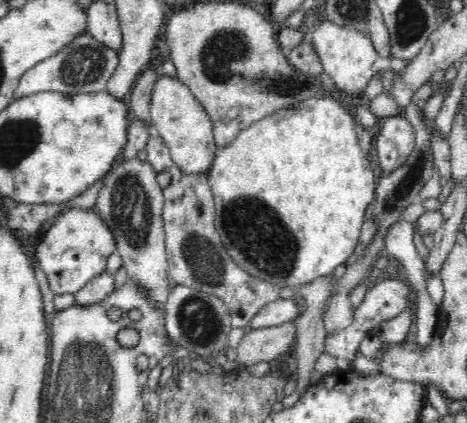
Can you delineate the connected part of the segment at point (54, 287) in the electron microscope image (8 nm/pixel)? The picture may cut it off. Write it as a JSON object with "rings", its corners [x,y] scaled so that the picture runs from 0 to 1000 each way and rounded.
{"rings":[[[143,487],[113,513],[118,530],[79,577],[79,619],[96,643],[105,681],[120,695],[161,695],[191,664],[227,638],[233,605],[248,593],[248,572],[206,489]]]}

